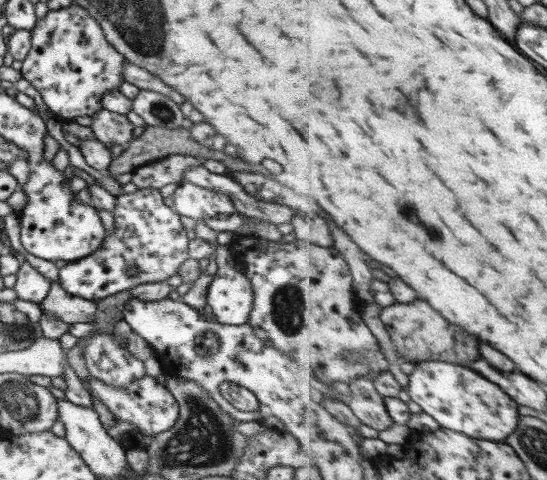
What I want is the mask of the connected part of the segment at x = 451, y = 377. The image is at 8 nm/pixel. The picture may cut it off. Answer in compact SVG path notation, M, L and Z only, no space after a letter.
M425 361L417 366L415 372L409 376L410 396L423 411L434 416L441 426L491 442L505 442L519 428L521 406L499 384L459 363Z

